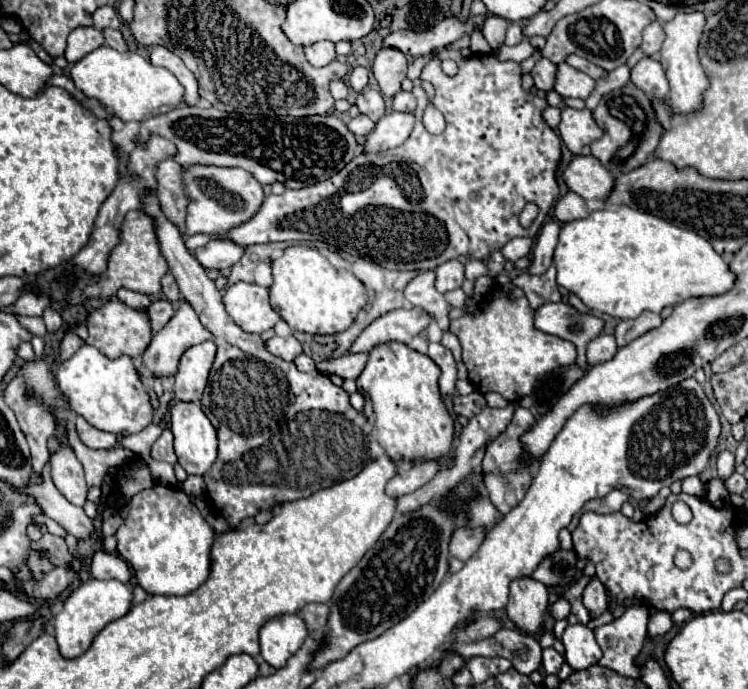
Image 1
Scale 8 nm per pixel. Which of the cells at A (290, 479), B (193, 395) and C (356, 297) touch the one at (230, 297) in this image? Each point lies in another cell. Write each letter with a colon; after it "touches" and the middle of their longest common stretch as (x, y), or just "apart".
A: touches (233, 319)
B: apart
C: touches (271, 305)

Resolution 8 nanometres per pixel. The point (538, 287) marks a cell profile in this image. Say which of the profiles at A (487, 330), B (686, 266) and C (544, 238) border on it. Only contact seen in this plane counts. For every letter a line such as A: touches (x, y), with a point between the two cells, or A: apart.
A: touches (529, 303)
B: touches (555, 274)
C: touches (540, 273)

